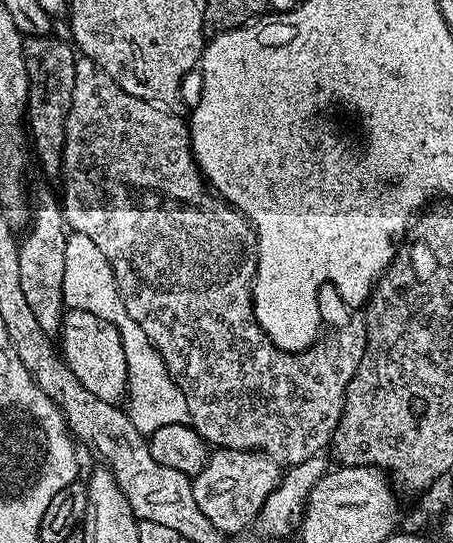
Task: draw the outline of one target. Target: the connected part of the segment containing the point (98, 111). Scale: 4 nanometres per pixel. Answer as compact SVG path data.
M82 57L78 59L76 65L76 85L72 89L72 109L68 109L68 121L66 122L66 136L64 137L64 153L62 154L62 173L60 176L60 184L62 183L62 191L60 195L60 202L62 205L62 215L66 219L67 228L71 232L83 231L86 234L86 239L99 251L101 258L110 267L112 276L112 283L118 286L118 300L117 302L128 313L128 317L132 317L132 321L136 321L136 325L140 325L140 329L144 329L144 333L148 337L148 341L152 341L154 349L160 353L160 357L164 361L164 365L168 369L170 376L176 381L176 385L184 393L184 397L188 401L188 413L190 414L190 423L195 431L200 433L200 437L206 440L207 444L213 445L215 448L227 447L228 449L240 449L241 451L261 451L263 455L267 455L269 459L274 460L279 465L285 465L287 468L296 466L300 461L308 461L313 455L322 455L323 452L331 446L334 438L334 430L342 416L344 409L344 397L348 385L352 381L352 377L356 373L356 369L360 365L360 361L366 352L366 325L361 318L355 319L350 317L346 320L345 326L341 329L335 330L332 335L319 338L313 347L309 347L306 351L281 351L268 336L260 329L260 325L254 316L254 274L258 268L258 238L254 232L254 226L249 223L246 217L235 207L229 206L224 199L218 198L217 194L204 182L201 171L198 170L194 161L194 151L190 148L190 128L187 120L182 119L178 115L173 115L173 110L163 109L157 103L149 103L140 97L132 97L128 93L124 93L124 89L120 89L120 85L116 85L116 81L112 81L112 77L108 77L108 73L104 73L99 67L90 59Z

